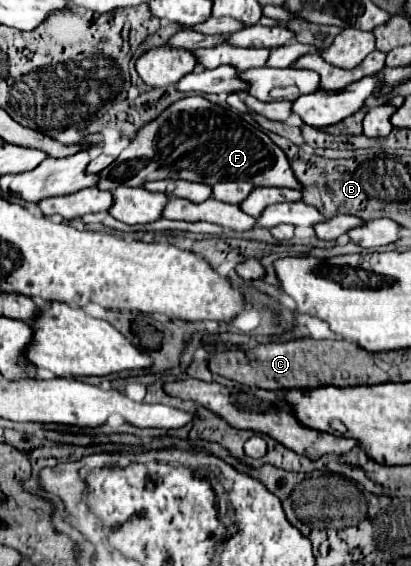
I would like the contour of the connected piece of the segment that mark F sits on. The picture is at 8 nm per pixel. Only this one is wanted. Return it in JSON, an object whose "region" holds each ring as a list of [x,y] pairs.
{"region":[[[202,95],[180,99],[158,119],[142,127],[118,159],[102,169],[98,177],[96,187],[102,191],[112,191],[118,185],[142,187],[146,181],[166,177],[202,181],[206,185],[218,181],[248,181],[256,187],[302,187],[294,179],[284,151],[262,129],[250,125],[240,113],[214,105]]]}

